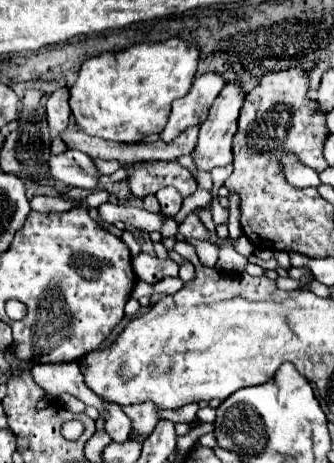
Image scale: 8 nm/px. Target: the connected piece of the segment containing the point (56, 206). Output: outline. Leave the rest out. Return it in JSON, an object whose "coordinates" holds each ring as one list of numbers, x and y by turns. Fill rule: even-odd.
{"coordinates":[[35,196,31,200,31,208,37,210,37,212,65,212,65,210,71,210,73,204,63,200,62,197,53,196]]}

